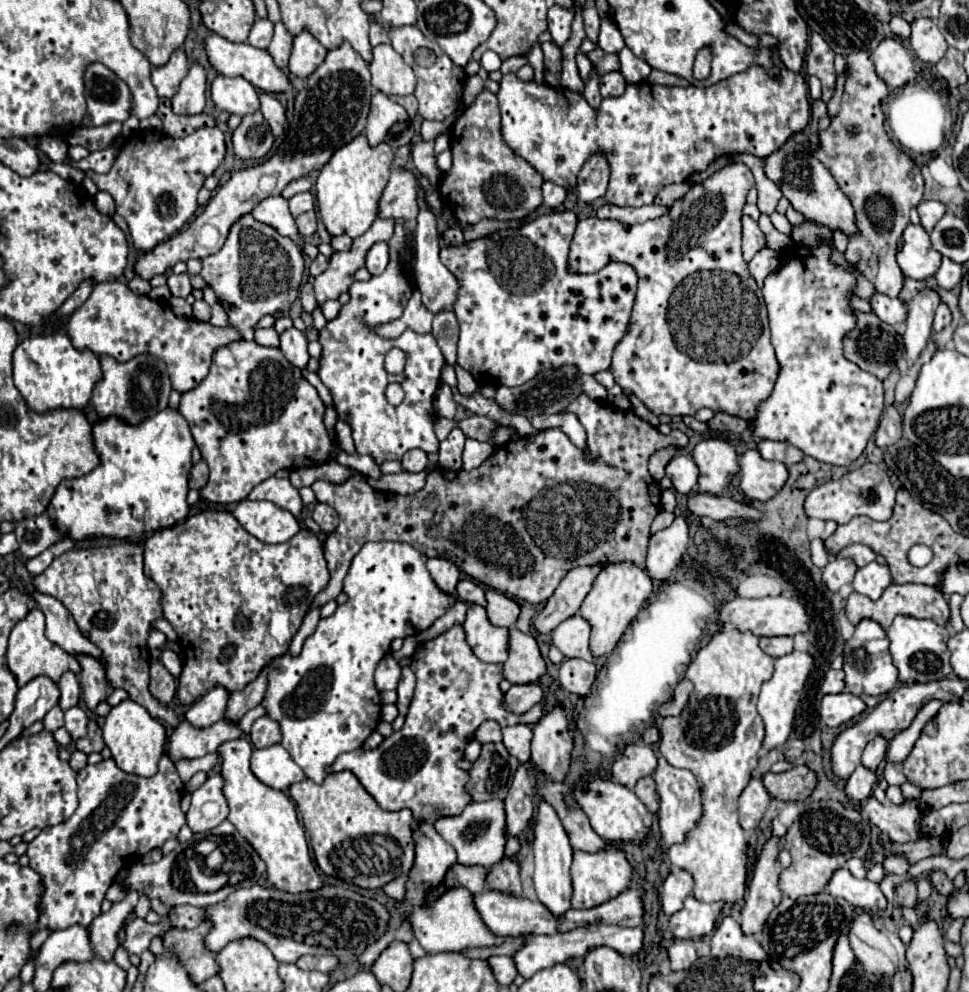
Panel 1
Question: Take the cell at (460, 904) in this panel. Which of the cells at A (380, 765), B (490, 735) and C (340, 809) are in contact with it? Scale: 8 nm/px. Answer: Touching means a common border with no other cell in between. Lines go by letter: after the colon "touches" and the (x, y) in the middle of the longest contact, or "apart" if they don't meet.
A: touches (424, 820)
B: apart
C: touches (414, 847)

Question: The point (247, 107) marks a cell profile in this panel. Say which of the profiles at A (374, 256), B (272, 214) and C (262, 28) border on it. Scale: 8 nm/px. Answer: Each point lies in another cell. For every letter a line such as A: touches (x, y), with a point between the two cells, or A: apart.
A: apart
B: apart
C: apart

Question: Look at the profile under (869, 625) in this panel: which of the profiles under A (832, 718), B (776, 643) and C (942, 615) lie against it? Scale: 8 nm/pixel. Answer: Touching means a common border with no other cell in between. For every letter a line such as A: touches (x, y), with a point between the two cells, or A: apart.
A: touches (852, 693)
B: apart
C: touches (872, 620)

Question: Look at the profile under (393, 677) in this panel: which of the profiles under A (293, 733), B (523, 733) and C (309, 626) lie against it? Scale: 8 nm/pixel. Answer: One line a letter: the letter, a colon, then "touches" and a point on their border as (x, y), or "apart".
A: touches (374, 671)
B: apart
C: apart

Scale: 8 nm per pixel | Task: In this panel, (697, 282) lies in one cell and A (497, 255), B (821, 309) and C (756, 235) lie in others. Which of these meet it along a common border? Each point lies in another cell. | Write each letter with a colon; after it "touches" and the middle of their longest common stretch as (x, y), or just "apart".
A: touches (599, 270)
B: touches (774, 352)
C: touches (741, 240)

